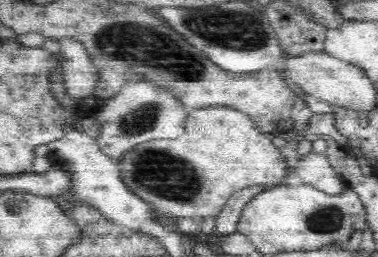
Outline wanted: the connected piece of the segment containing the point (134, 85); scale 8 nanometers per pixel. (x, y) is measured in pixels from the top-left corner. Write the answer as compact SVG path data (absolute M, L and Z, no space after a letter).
M150 78L136 79L134 82L127 82L116 96L93 111L102 125L101 134L95 140L102 152L118 161L120 155L142 142L179 138L185 130L190 110L190 106L186 106L168 86L162 86L160 82L154 82Z

